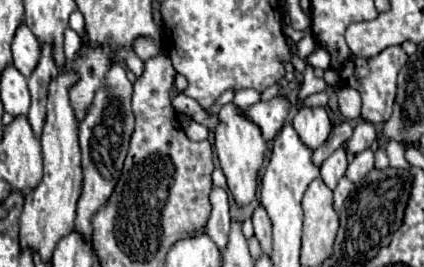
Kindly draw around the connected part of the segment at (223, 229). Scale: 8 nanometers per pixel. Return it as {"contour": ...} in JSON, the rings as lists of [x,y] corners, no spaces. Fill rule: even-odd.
{"contour":[[[213,186],[209,200],[211,200],[211,216],[207,220],[207,232],[221,250],[221,248],[225,248],[225,240],[227,240],[229,224],[231,224],[227,190],[219,188],[219,186]]]}

